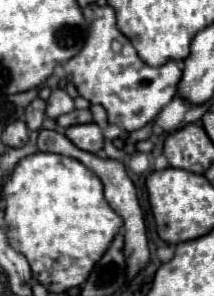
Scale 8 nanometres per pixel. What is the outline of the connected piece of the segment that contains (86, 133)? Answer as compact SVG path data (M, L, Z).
M85 123L85 125L71 125L65 129L65 137L79 149L97 153L103 147L103 133L95 123Z

